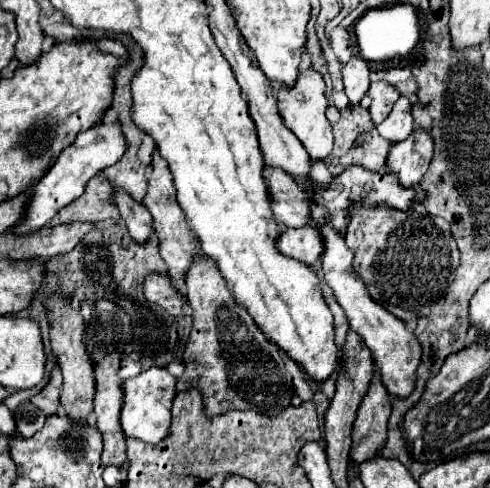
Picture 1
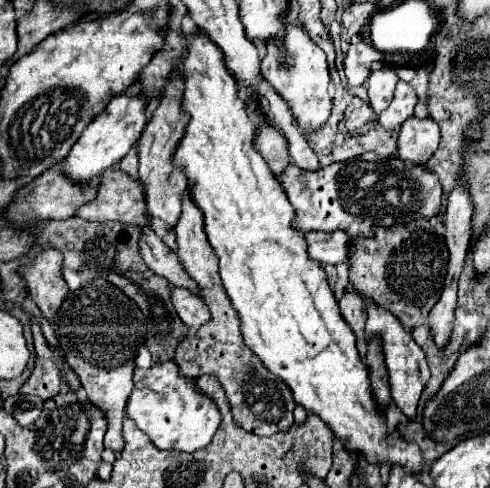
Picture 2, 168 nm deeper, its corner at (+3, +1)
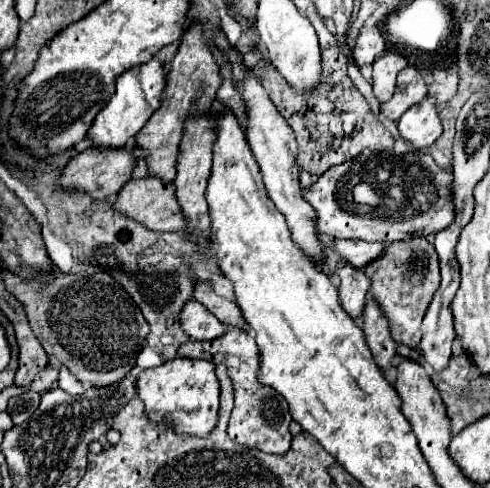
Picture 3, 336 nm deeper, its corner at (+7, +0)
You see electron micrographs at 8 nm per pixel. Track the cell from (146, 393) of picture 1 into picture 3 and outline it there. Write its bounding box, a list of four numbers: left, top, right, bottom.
[137,357,219,437]

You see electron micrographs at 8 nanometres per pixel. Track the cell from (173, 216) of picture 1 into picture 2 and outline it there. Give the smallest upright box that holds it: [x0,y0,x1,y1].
[139,74,187,230]

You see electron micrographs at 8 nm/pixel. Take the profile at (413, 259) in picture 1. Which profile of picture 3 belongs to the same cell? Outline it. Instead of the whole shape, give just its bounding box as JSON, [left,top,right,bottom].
[365,237,439,349]

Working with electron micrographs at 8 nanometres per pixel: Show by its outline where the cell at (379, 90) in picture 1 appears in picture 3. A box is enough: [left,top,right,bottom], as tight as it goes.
[373,51,407,103]

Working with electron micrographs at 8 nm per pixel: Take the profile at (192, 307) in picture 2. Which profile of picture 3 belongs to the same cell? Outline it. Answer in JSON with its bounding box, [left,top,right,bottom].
[181,301,225,341]

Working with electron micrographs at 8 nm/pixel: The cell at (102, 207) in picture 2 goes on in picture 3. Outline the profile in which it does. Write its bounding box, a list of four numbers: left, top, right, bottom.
[115,177,187,231]

